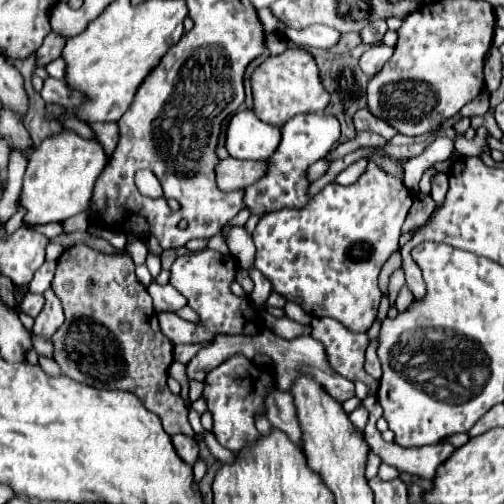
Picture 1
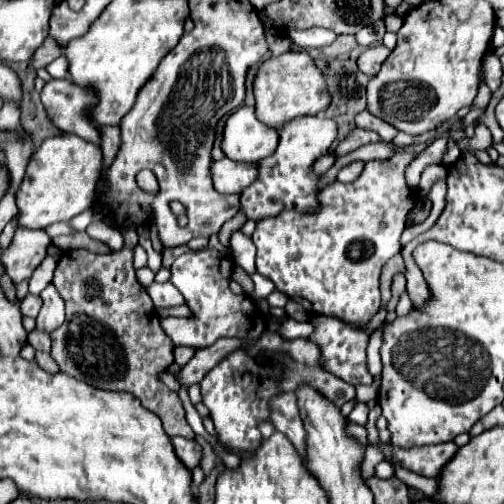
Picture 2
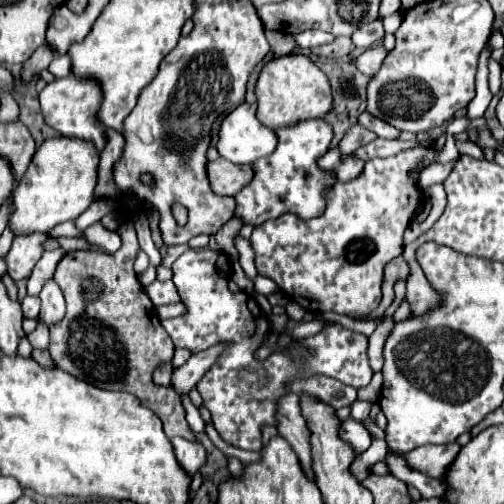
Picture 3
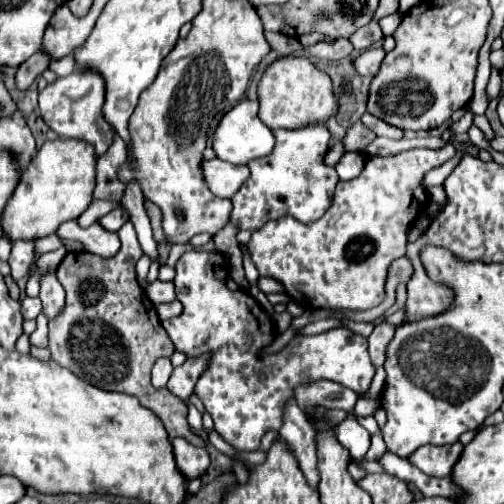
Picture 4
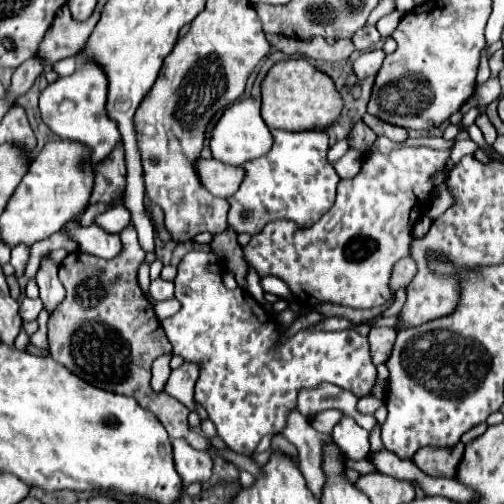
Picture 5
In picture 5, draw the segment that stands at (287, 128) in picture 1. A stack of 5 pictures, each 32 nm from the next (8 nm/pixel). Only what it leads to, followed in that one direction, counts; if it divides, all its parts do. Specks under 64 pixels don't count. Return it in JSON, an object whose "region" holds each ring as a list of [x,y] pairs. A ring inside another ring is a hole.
{"region":[[[324,128],[316,130],[272,130],[274,146],[272,150],[256,160],[244,164],[246,178],[240,184],[238,192],[228,198],[228,226],[236,232],[256,234],[264,224],[272,220],[294,220],[300,226],[312,226],[320,220],[324,212],[334,204],[338,174],[328,164],[328,132]]]}

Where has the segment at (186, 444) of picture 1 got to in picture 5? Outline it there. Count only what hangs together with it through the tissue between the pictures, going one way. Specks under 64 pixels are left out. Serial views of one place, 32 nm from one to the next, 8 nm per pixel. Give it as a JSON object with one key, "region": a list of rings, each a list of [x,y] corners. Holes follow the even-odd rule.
{"region":[[[172,440],[176,470],[182,478],[182,484],[188,486],[192,482],[208,482],[212,472],[212,458],[206,450],[194,450],[186,440]]]}

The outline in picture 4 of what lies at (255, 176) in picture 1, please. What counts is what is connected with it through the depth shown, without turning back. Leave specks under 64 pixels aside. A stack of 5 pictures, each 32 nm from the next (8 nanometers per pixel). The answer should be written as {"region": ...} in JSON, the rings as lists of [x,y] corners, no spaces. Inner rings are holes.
{"region":[[[220,158],[204,162],[204,178],[208,182],[208,188],[220,198],[232,198],[236,190],[240,190],[240,184],[248,180],[248,176],[248,166],[236,166]]]}

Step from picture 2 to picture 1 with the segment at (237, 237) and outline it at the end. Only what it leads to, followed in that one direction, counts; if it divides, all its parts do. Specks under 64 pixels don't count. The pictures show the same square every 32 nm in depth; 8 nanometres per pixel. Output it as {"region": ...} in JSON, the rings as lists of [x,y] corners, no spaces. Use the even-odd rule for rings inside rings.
{"region":[[[234,226],[226,234],[226,244],[232,252],[232,256],[238,260],[240,268],[250,268],[252,266],[252,256],[254,256],[254,244],[252,244],[252,234],[246,232],[244,226]]]}

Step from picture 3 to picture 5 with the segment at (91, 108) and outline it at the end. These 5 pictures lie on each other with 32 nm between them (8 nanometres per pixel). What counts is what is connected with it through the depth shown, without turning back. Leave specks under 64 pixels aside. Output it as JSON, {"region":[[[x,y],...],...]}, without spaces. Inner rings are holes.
{"region":[[[82,64],[72,76],[58,78],[40,92],[40,112],[46,126],[62,140],[80,140],[92,148],[92,162],[104,160],[110,150],[120,142],[116,122],[106,116],[106,76],[96,64]]]}

